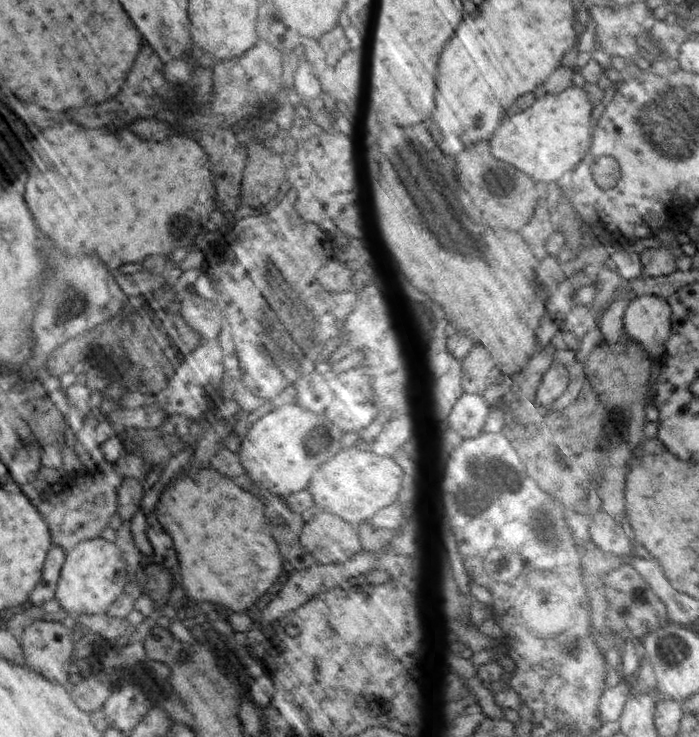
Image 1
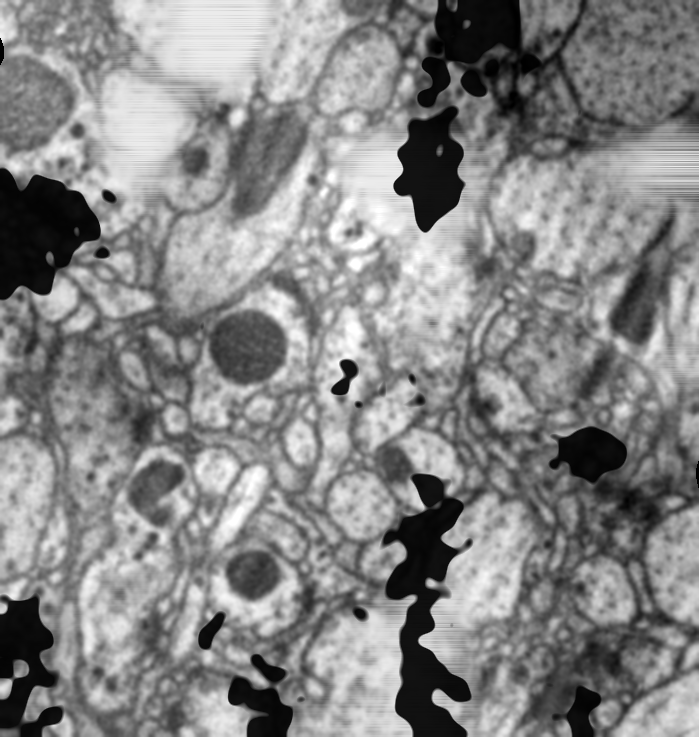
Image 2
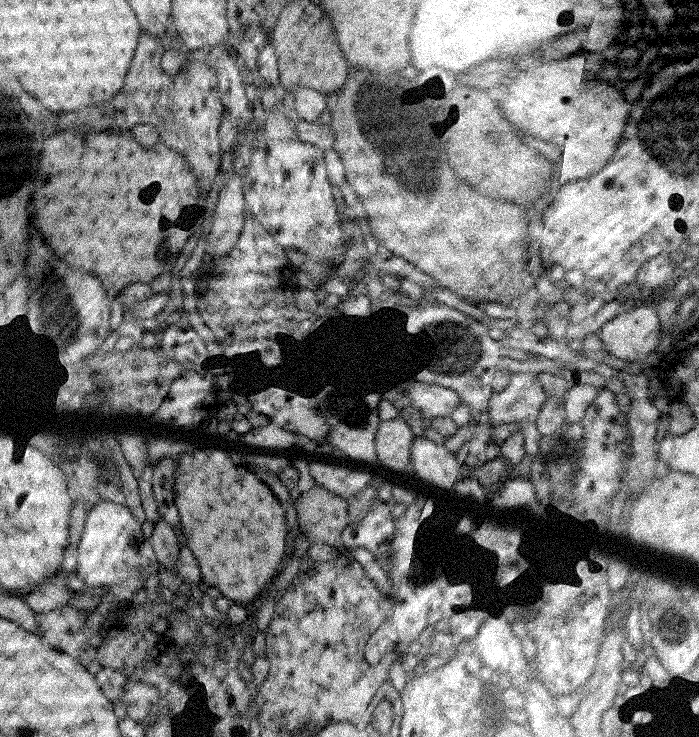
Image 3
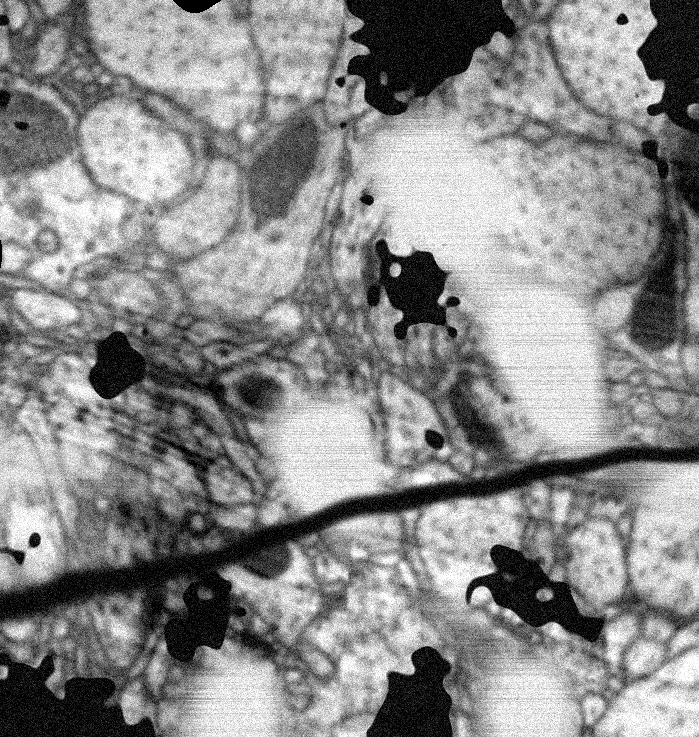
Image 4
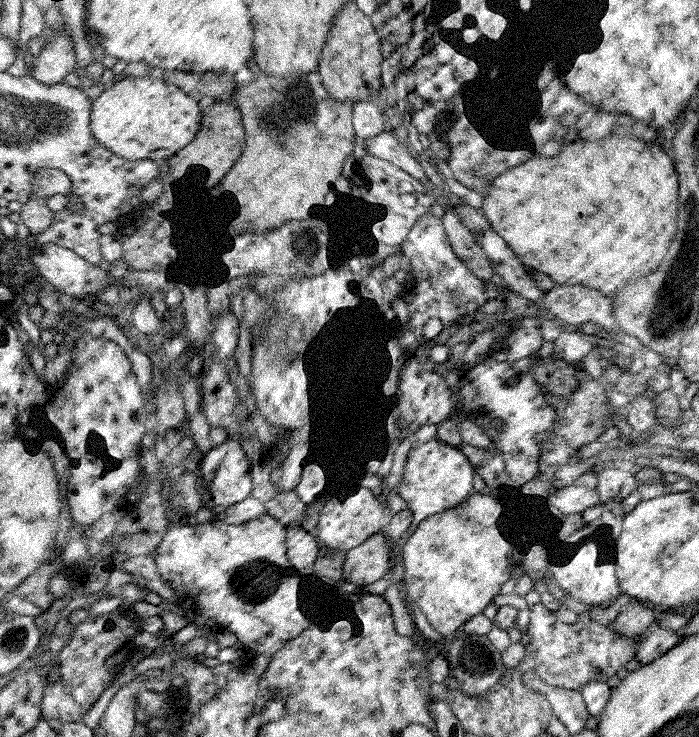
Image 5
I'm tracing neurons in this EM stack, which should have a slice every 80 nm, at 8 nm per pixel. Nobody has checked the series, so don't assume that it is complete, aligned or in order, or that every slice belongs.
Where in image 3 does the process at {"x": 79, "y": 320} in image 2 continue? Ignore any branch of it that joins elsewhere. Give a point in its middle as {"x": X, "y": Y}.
{"x": 643, "y": 419}

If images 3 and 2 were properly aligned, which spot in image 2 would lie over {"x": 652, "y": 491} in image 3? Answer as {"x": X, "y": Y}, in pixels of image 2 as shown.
{"x": 35, "y": 448}

